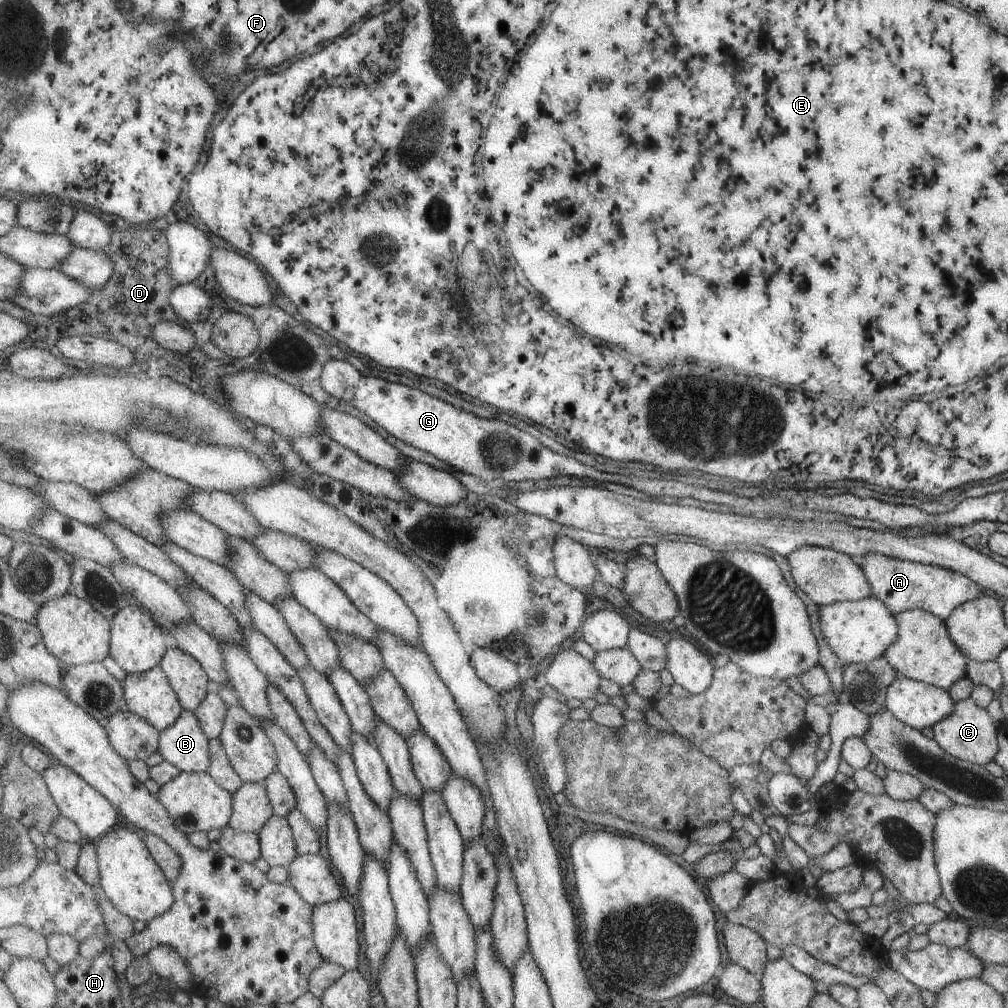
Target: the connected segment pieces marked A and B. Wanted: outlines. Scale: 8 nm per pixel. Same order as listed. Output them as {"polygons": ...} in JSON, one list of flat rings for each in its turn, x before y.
{"polygons":[[[867,552,857,561,869,583,871,596,877,598,892,615,903,610,921,609,943,621,957,605,975,600,982,593,980,586,967,576,941,566,889,558,877,552]],[[184,710,172,727,160,731,160,753,182,771,208,772,212,763,210,738,195,711]]]}

